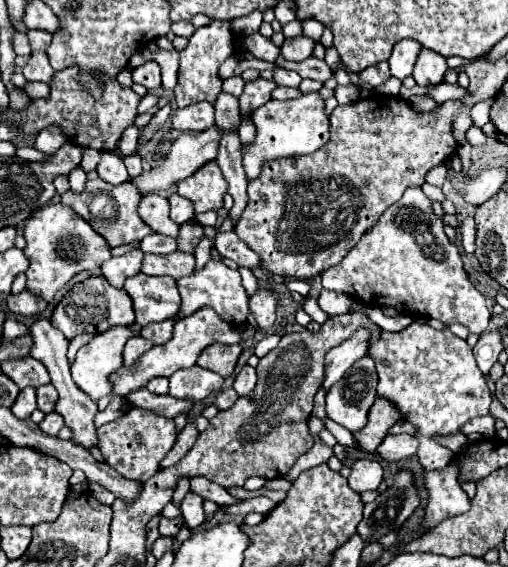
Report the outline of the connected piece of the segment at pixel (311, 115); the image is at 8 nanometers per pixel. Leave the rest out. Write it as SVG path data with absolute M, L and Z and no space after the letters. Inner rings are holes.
M320 92L302 94L296 100L270 100L256 108L252 122L256 124L256 140L242 148L246 178L258 178L262 164L272 158L288 158L296 154L312 154L330 140L330 118L324 112L324 100Z

